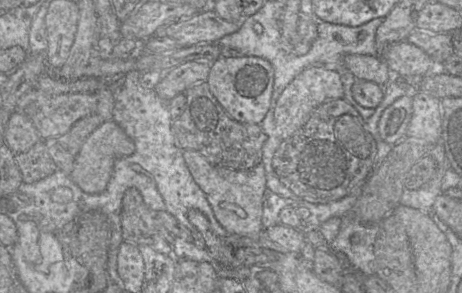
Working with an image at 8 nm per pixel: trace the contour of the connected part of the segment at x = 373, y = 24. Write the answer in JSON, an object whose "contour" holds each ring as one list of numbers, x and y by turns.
{"contour":[[376,18,358,26,317,23,317,38,311,49,299,61,304,64,332,63,331,59,344,60,347,54,375,55,375,35,384,18]]}

